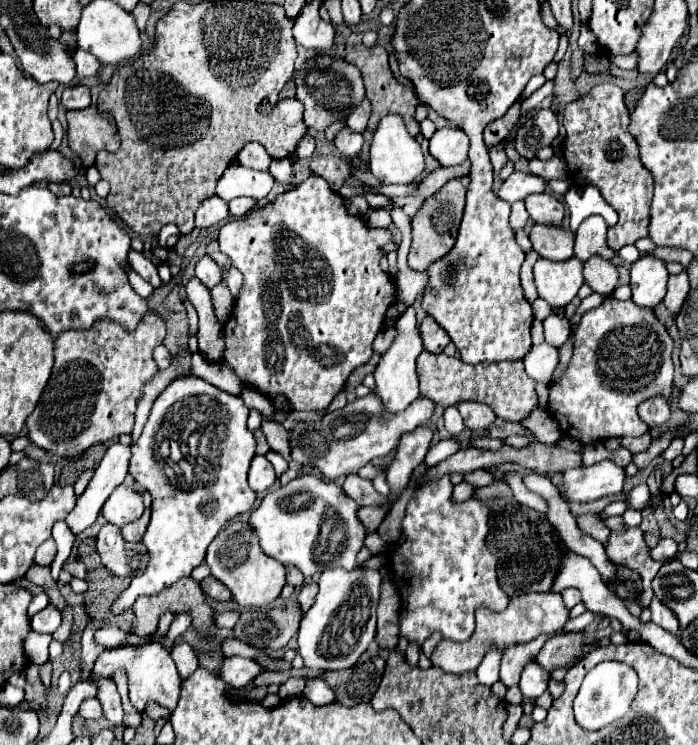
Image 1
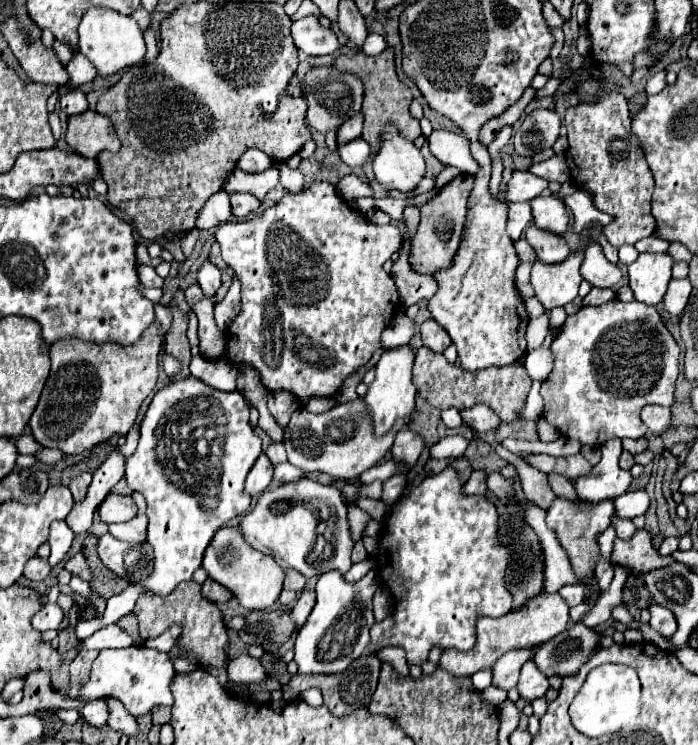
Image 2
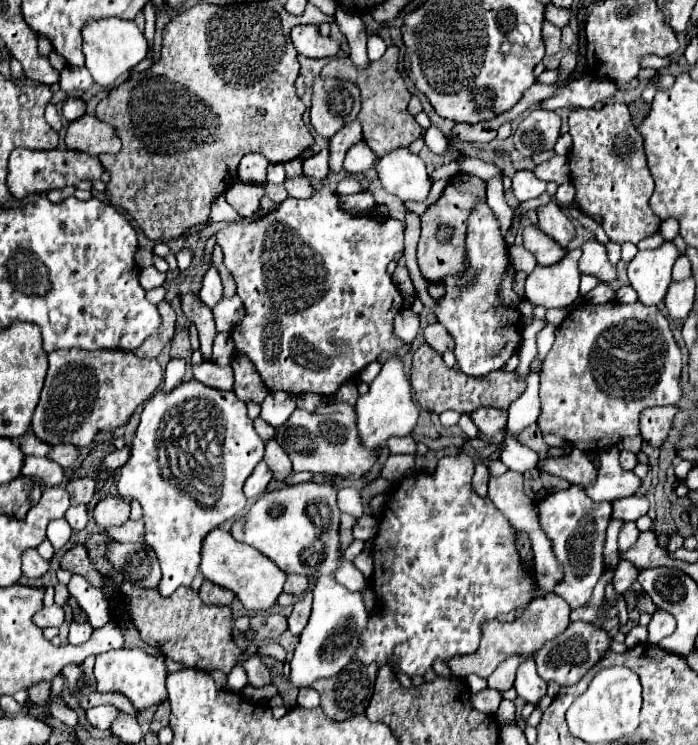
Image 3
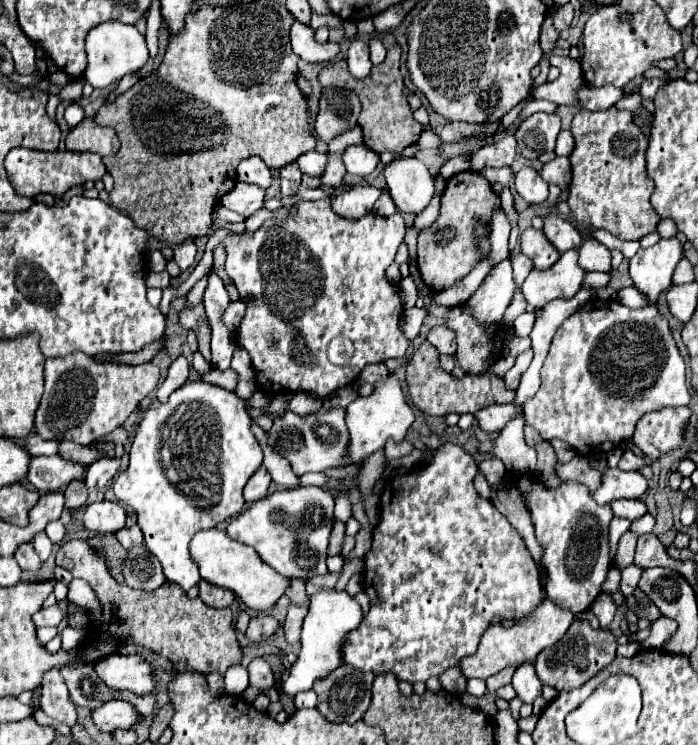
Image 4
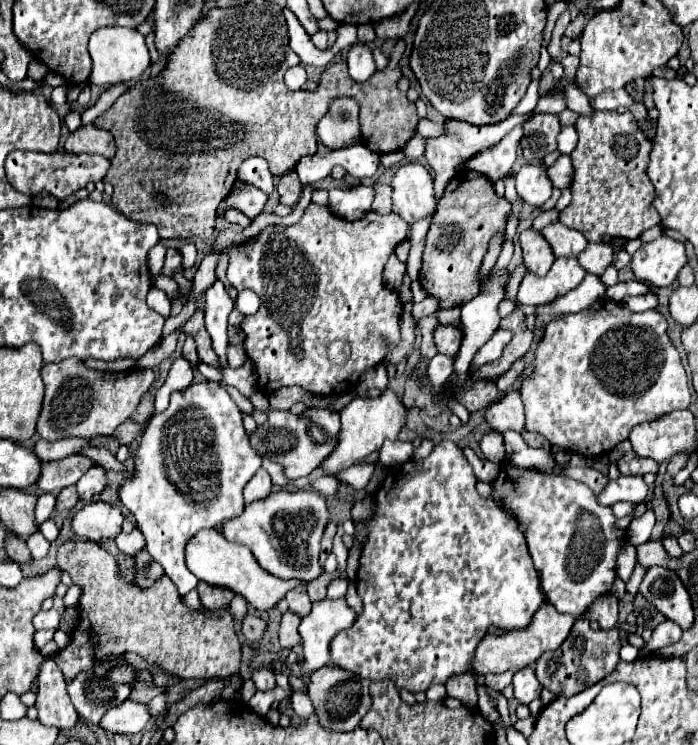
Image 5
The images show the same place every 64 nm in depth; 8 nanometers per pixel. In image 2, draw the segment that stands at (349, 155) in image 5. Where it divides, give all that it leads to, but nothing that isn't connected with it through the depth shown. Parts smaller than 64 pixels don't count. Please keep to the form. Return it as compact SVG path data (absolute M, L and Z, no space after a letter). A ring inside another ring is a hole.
M356 138L356 140L352 140L352 148L348 148L346 162L348 162L350 166L362 166L362 164L366 162L368 154L370 154L368 144L366 144L362 138Z

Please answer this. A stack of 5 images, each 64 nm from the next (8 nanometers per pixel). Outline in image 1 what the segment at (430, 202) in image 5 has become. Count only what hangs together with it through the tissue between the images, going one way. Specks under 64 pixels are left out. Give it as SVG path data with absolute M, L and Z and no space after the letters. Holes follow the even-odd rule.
M384 116L376 126L370 142L370 168L382 184L412 184L424 172L424 156L420 144L408 134L402 116Z

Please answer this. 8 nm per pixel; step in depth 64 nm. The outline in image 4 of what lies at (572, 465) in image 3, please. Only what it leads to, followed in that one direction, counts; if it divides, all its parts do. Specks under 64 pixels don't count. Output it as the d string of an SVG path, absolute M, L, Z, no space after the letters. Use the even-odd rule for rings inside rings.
M574 456L566 464L556 462L554 472L558 474L560 480L572 480L572 482L580 482L580 484L588 486L590 492L594 492L600 486L600 478L602 478L602 474L598 470L594 470L584 456Z

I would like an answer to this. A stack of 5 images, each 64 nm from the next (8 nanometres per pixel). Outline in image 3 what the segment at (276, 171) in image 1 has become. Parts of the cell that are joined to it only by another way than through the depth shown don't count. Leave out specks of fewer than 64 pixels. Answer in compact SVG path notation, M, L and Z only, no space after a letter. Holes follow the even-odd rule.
M300 174L298 178L286 178L284 188L290 196L296 196L296 198L306 198L310 192L314 192L314 188L308 184L308 178L304 174Z

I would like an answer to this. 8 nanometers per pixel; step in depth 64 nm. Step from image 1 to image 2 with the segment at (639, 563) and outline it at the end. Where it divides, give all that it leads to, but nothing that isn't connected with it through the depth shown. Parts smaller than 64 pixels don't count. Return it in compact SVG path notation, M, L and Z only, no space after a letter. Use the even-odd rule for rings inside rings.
M636 530L628 540L616 538L610 558L612 558L612 564L626 566L628 570L638 574L646 574L650 570L672 564L670 556L660 556L652 548L650 534L646 530Z

